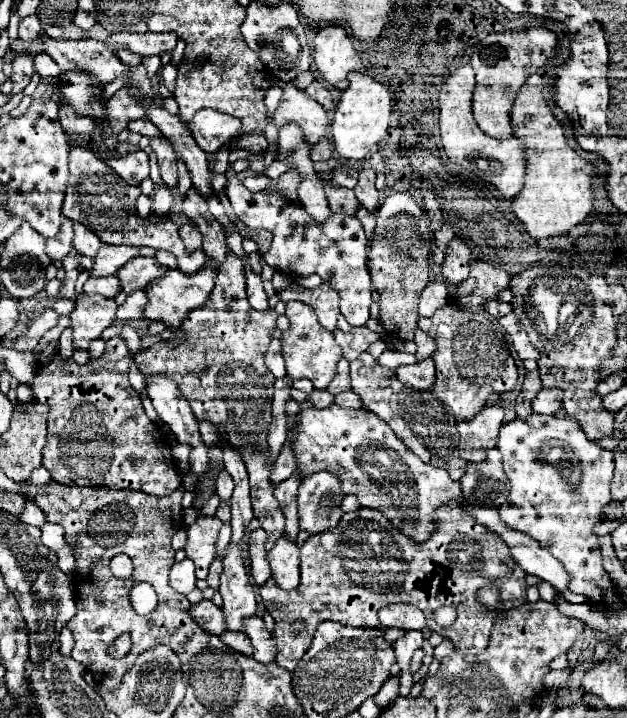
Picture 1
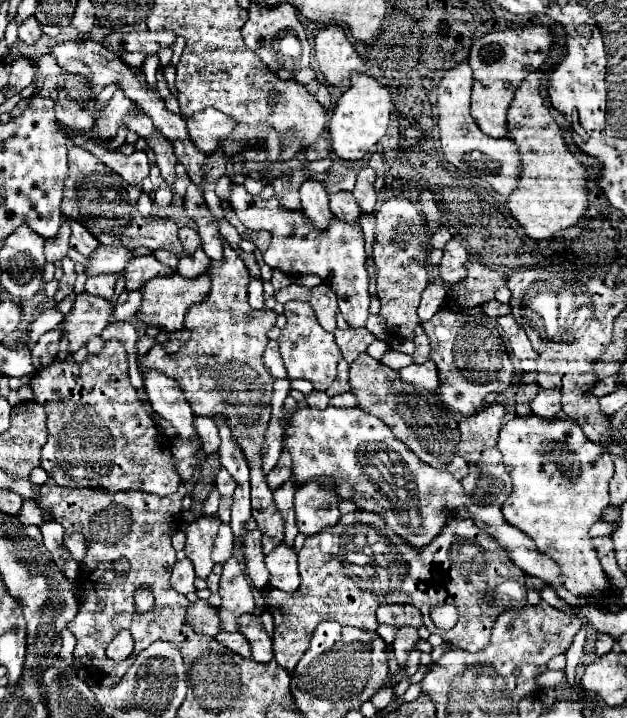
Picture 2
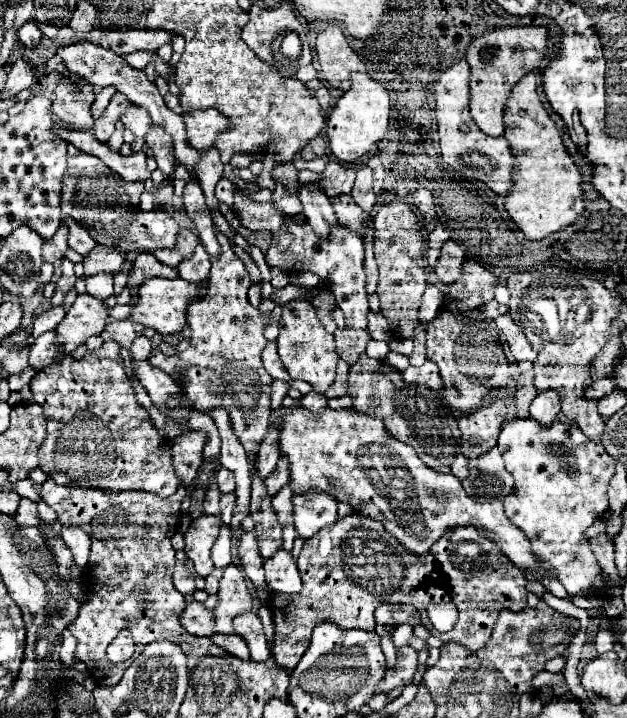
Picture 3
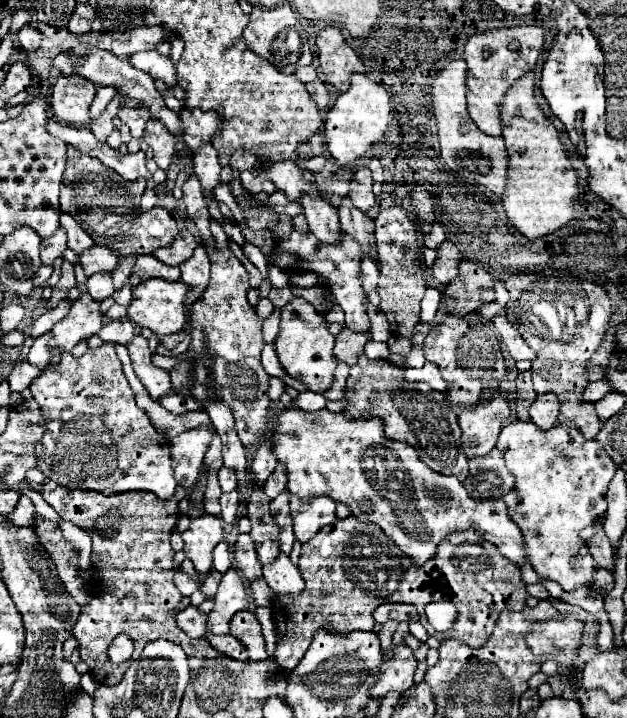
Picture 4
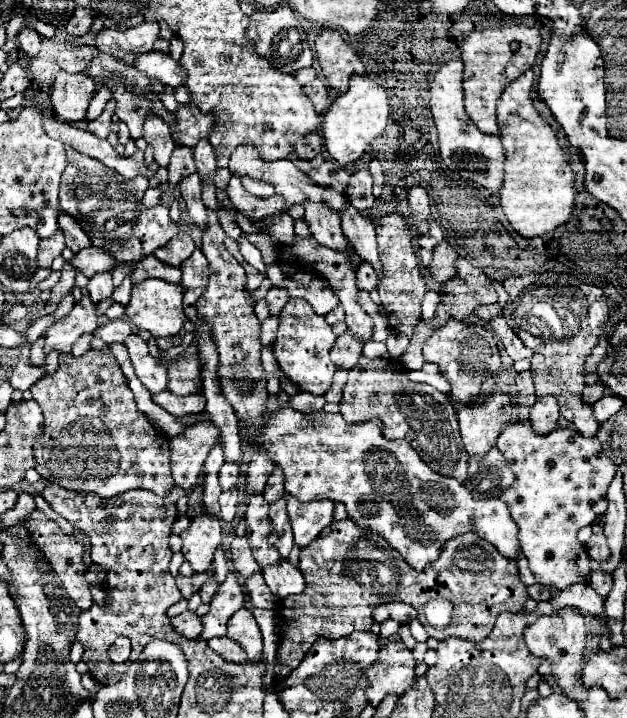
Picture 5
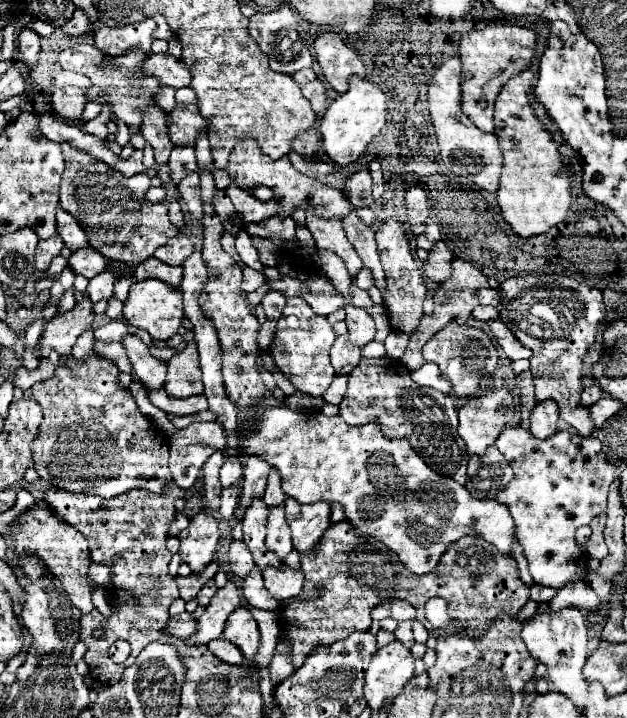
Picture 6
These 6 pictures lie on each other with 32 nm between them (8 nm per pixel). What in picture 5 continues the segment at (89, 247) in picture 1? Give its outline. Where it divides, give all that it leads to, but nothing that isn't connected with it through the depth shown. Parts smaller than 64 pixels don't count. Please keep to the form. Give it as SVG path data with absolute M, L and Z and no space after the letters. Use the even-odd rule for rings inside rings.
M58 212L58 228L62 230L64 238L66 238L66 246L72 252L80 252L82 248L90 246L90 238L86 236L86 232L80 228L80 224L66 212Z

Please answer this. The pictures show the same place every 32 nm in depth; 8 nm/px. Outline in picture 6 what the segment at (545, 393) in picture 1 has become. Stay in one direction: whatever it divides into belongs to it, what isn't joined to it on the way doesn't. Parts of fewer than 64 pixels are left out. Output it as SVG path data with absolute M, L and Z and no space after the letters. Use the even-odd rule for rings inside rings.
M546 400L546 402L540 402L534 410L532 410L532 416L530 416L530 434L538 440L546 440L550 438L558 428L556 428L556 422L558 422L558 406L554 400Z

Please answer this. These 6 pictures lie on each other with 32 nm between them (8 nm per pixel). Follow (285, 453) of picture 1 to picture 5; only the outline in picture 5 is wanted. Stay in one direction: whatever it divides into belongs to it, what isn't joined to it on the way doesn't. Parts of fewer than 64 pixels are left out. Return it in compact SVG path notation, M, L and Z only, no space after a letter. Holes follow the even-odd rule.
M278 468L272 470L272 474L268 476L268 484L266 484L266 490L264 490L264 498L268 504L274 504L276 500L282 498L282 494L286 494L282 490L282 472L278 472Z

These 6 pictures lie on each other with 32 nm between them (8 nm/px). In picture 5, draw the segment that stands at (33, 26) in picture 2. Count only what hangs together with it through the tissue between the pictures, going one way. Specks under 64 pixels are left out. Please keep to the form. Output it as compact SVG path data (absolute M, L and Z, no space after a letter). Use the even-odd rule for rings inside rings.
M22 28L20 34L18 34L18 46L20 46L20 50L24 52L22 58L24 58L24 60L36 58L38 52L40 52L40 42L42 42L42 36L40 36L36 30L32 30L32 28Z

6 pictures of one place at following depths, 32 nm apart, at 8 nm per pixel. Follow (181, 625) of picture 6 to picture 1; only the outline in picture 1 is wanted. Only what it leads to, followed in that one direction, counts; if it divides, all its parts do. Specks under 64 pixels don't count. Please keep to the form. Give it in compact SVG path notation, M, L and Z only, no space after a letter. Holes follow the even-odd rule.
M200 600L198 604L192 604L190 616L206 634L220 636L222 630L226 630L224 620L222 620L222 610L214 606L210 600Z

